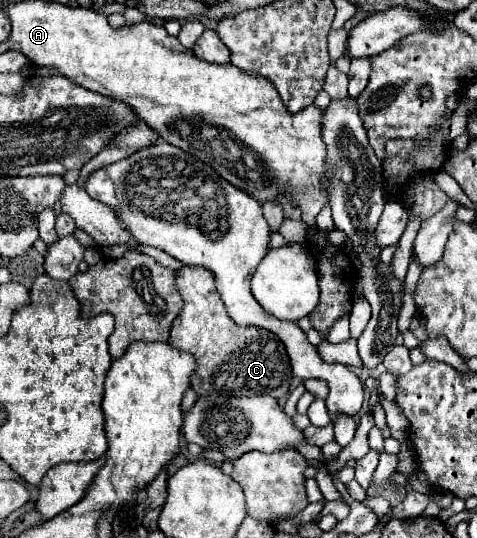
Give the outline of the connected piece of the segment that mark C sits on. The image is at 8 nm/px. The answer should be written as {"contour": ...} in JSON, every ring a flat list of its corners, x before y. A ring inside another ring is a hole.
{"contour":[[178,269,176,289,184,299,184,307,172,323,168,343,194,355,196,371,192,375,192,387,198,395,268,393,274,399,280,399,288,393,292,371,284,345,272,333,258,327,240,327,228,317,208,269],[224,363,228,363,228,369,220,369]]}

